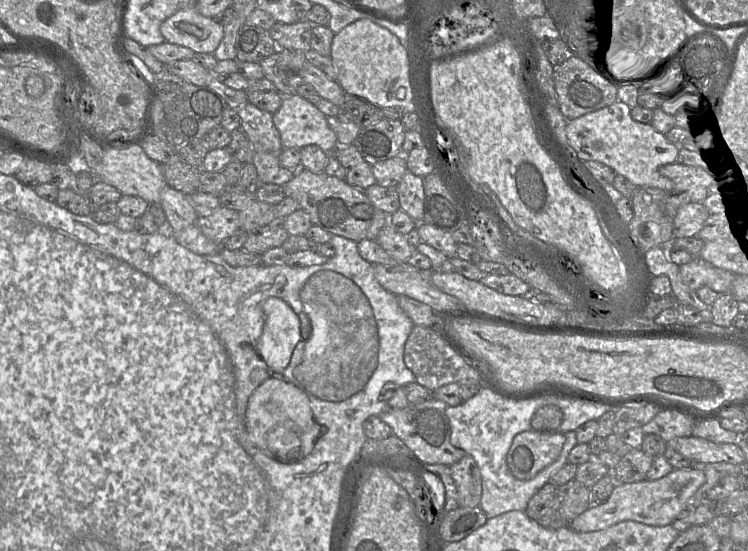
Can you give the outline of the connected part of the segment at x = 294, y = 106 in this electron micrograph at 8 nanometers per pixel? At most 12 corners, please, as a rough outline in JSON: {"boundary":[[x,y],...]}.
{"boundary":[[298,94],[273,114],[283,148],[333,153],[328,117]]}

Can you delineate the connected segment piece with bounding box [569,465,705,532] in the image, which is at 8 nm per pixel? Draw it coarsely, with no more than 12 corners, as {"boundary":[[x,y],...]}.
{"boundary":[[702,466],[617,483],[569,527],[671,525],[696,500]]}

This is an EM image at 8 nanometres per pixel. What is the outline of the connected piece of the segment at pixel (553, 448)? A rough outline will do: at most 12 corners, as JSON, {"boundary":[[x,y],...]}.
{"boundary":[[518,433],[507,453],[517,479],[558,459],[565,433]]}

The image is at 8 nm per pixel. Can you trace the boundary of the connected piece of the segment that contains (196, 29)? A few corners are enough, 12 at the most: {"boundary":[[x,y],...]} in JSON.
{"boundary":[[184,7],[160,26],[165,40],[211,53],[224,36],[214,18]]}

